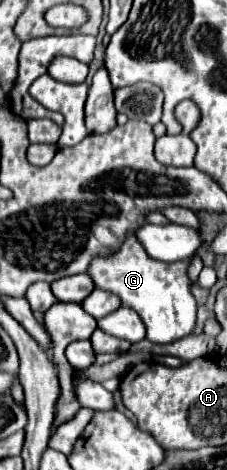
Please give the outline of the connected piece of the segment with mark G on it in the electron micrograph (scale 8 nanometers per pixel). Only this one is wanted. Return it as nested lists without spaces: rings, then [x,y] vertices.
[[[130,233],[128,239],[124,241],[124,245],[110,257],[96,257],[96,261],[92,261],[88,273],[92,273],[92,281],[96,281],[96,287],[100,289],[108,289],[112,293],[116,293],[122,299],[124,307],[136,309],[136,313],[142,317],[144,325],[146,325],[146,339],[150,343],[174,343],[186,335],[190,335],[196,327],[196,299],[190,291],[192,283],[186,275],[186,267],[188,267],[188,259],[184,261],[176,261],[172,265],[164,265],[162,261],[152,261],[138,245],[136,235]]]

